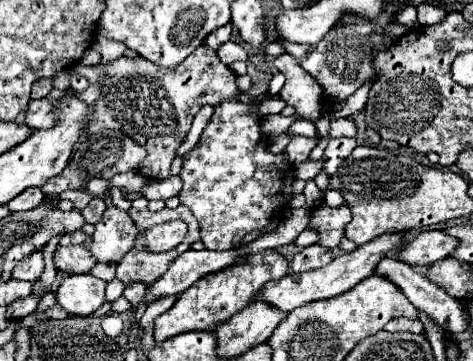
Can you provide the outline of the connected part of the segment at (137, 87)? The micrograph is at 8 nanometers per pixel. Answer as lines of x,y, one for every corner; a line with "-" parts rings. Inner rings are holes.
205,45
197,47
175,69
163,69
141,57
121,57
105,69
111,77
103,83
101,97
95,101
95,111
89,119
93,129
121,129
133,141
147,149
147,157
139,173
147,179
167,179
171,175
171,161
185,141
195,113
203,105
219,107
225,99
239,99
241,91
235,85
237,75
221,63
215,51

